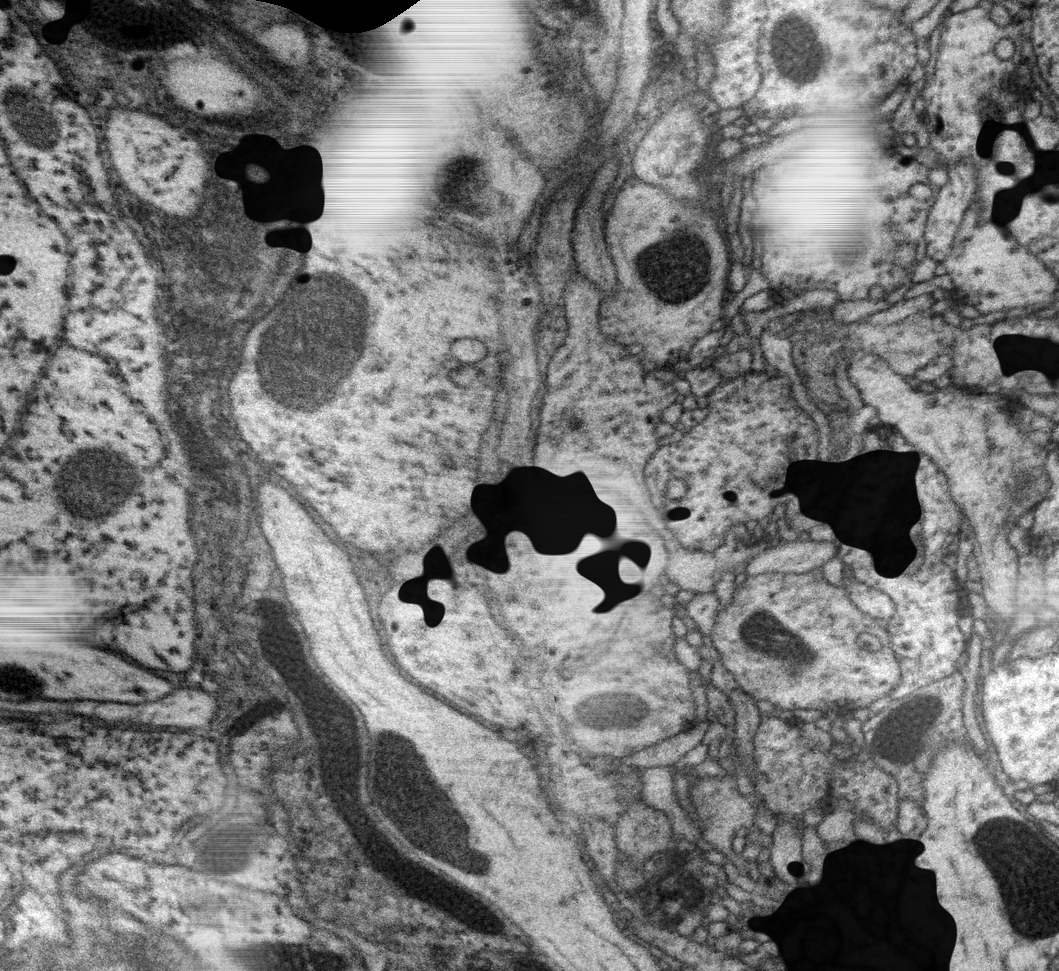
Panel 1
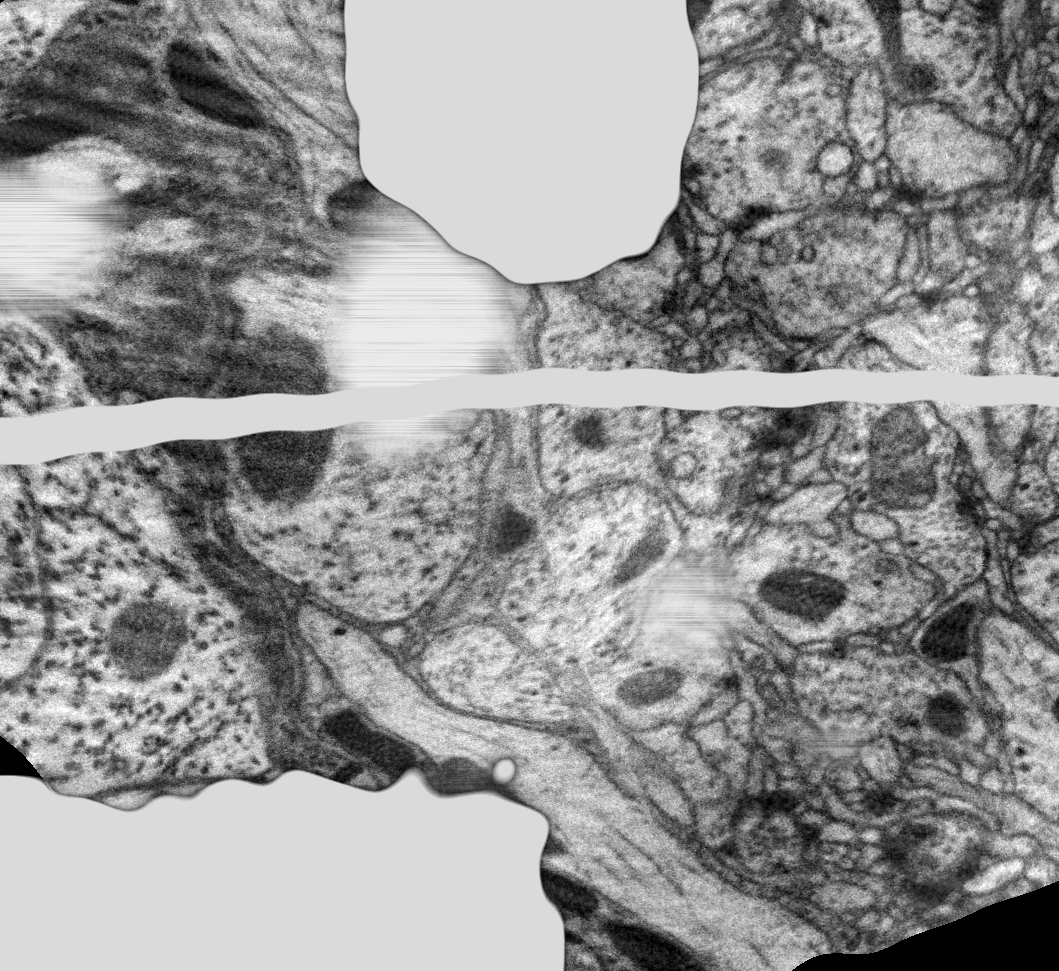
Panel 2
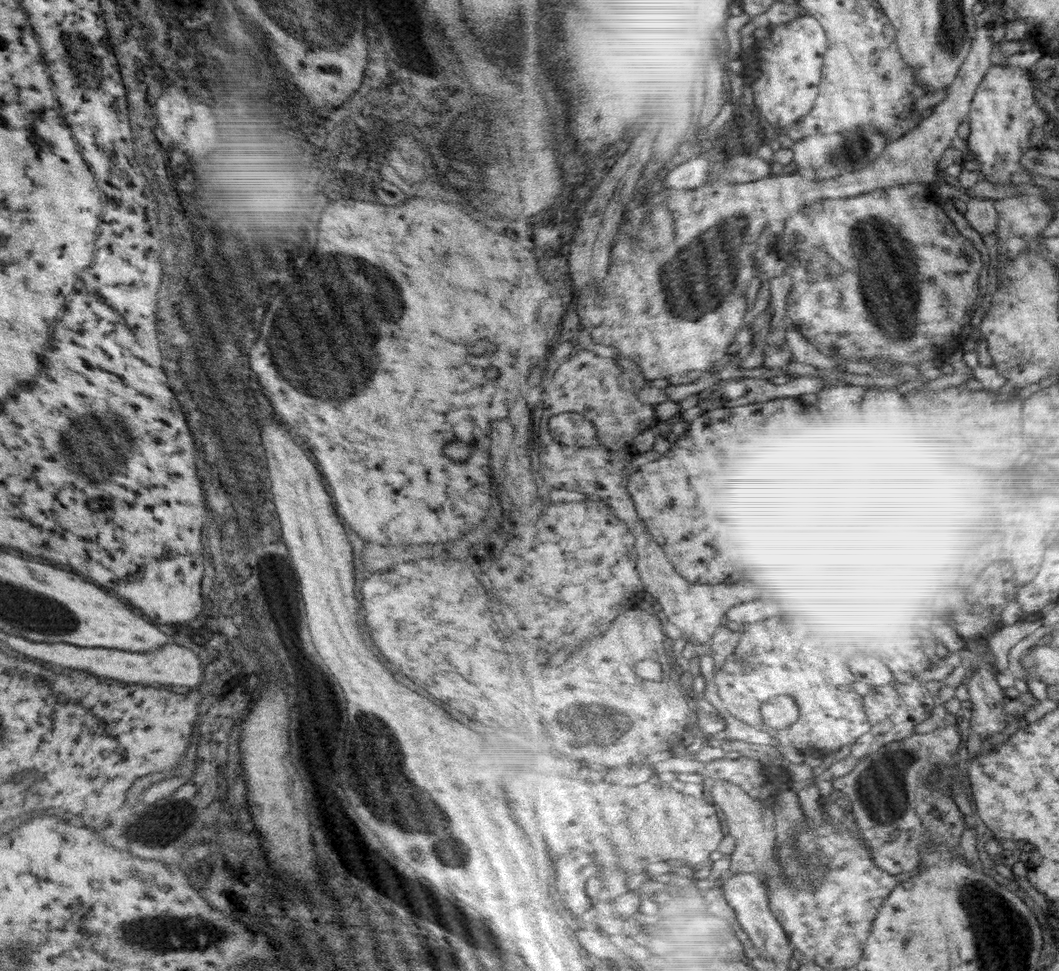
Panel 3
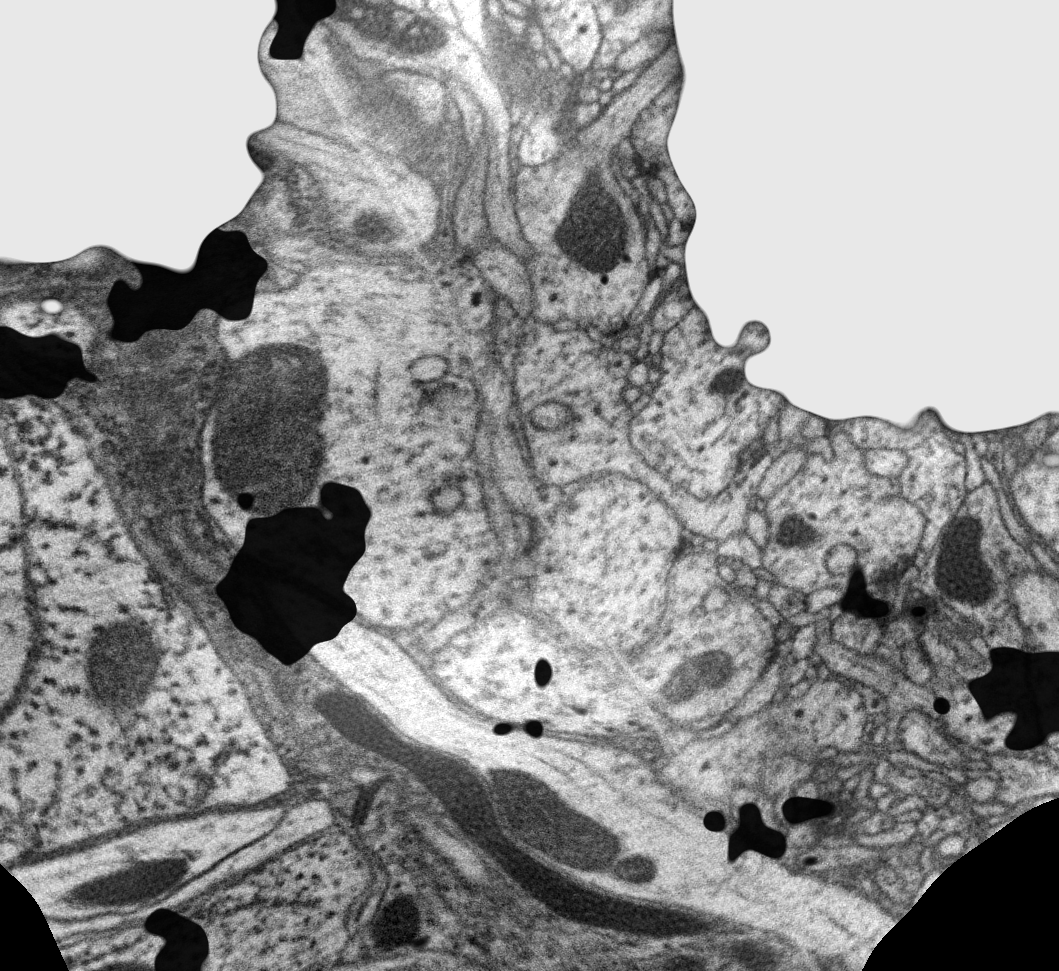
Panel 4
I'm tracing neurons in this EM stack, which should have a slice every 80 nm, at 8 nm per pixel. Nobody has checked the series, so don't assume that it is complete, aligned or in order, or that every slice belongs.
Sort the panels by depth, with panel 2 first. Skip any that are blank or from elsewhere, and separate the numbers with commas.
2, 1, 4, 3

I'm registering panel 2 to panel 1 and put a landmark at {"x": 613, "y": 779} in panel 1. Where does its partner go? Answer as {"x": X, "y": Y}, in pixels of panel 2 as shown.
{"x": 671, "y": 747}

